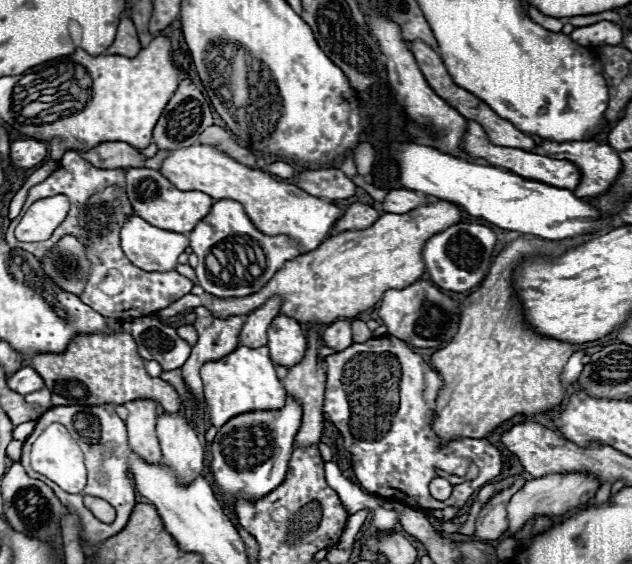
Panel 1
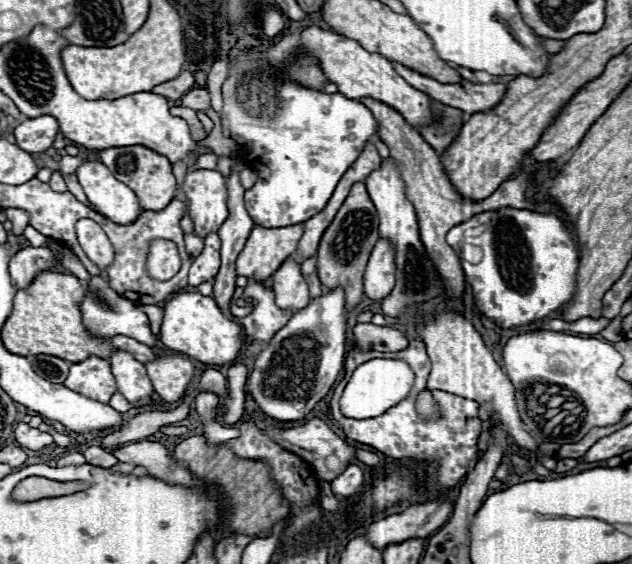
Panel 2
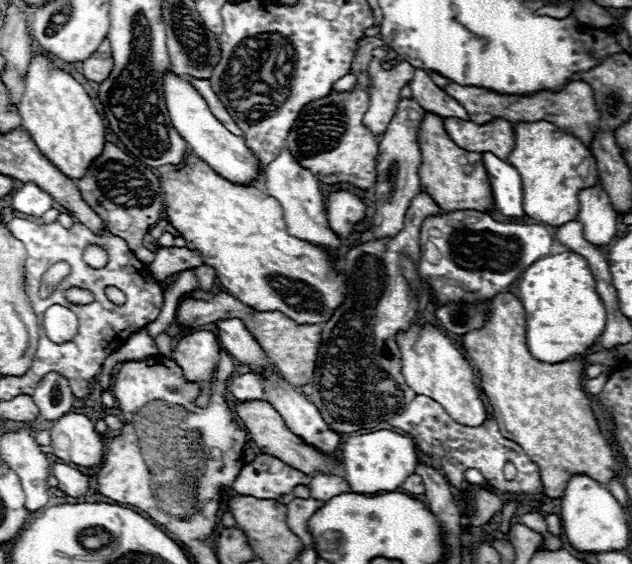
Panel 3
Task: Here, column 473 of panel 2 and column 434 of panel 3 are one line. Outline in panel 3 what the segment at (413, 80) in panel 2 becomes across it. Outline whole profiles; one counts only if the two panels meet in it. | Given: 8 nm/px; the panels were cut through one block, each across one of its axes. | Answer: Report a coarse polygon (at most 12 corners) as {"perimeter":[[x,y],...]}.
{"perimeter":[[424,70],[410,80],[414,100],[442,118],[468,120],[466,110]]}

